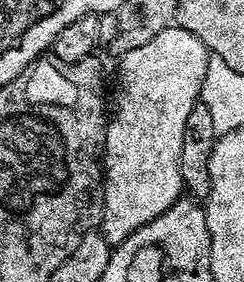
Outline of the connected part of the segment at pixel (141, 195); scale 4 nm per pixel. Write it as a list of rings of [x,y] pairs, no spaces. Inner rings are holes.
[[[169,27],[158,31],[150,43],[134,47],[134,51],[119,58],[120,94],[116,97],[116,110],[113,113],[111,110],[104,131],[104,211],[100,214],[98,226],[108,245],[121,245],[127,237],[134,235],[134,231],[138,231],[138,227],[146,227],[150,219],[158,219],[158,215],[179,201],[185,192],[186,178],[180,170],[182,134],[186,131],[190,111],[200,101],[209,56],[207,47],[190,35],[190,31]]]

